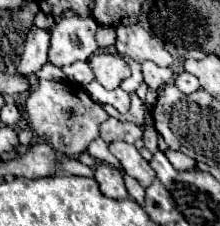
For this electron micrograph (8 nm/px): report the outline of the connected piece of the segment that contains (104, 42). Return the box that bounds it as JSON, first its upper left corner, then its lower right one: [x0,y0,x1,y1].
[96,27,116,49]

